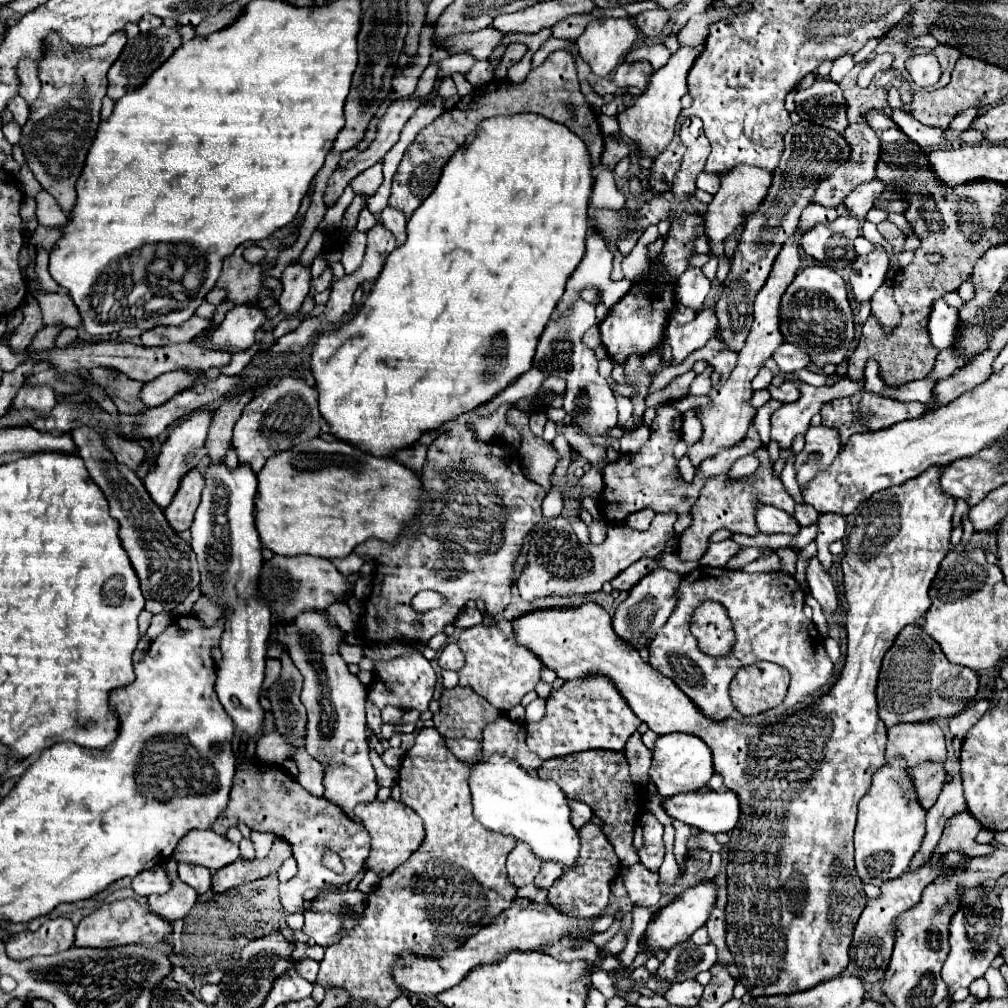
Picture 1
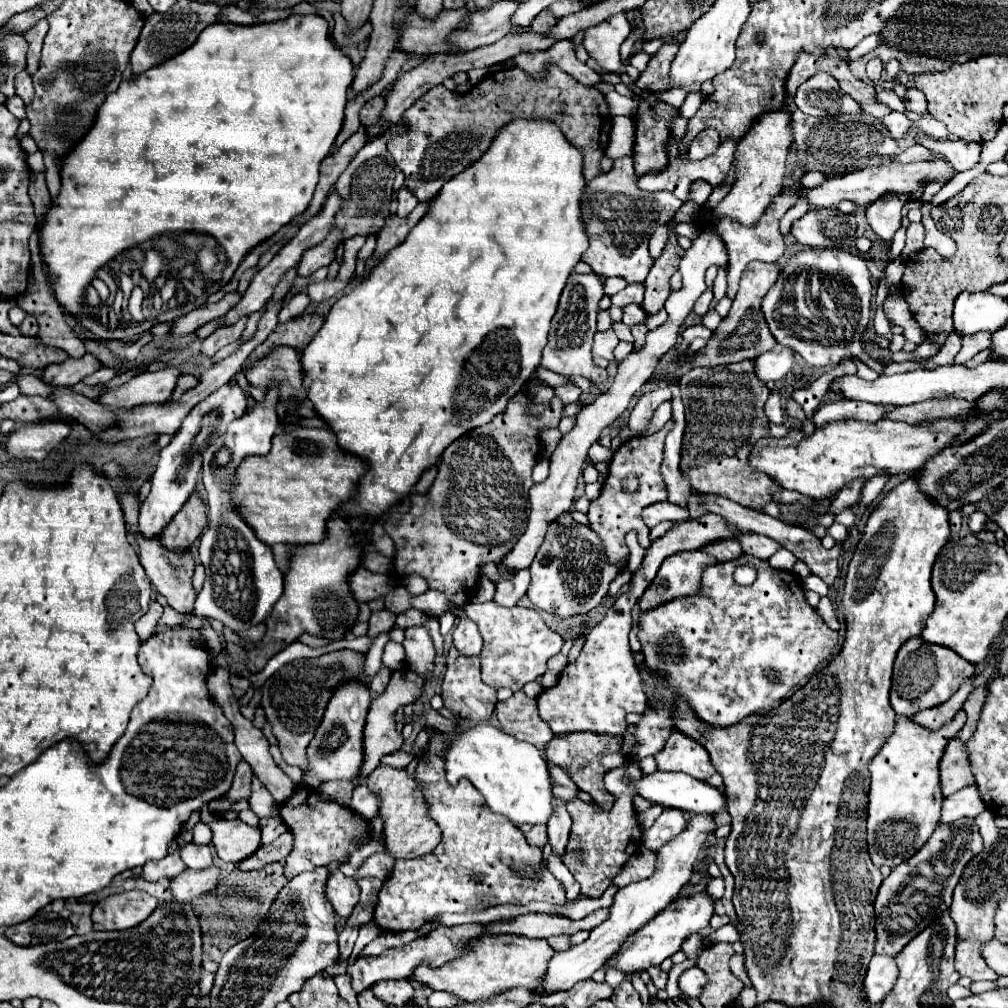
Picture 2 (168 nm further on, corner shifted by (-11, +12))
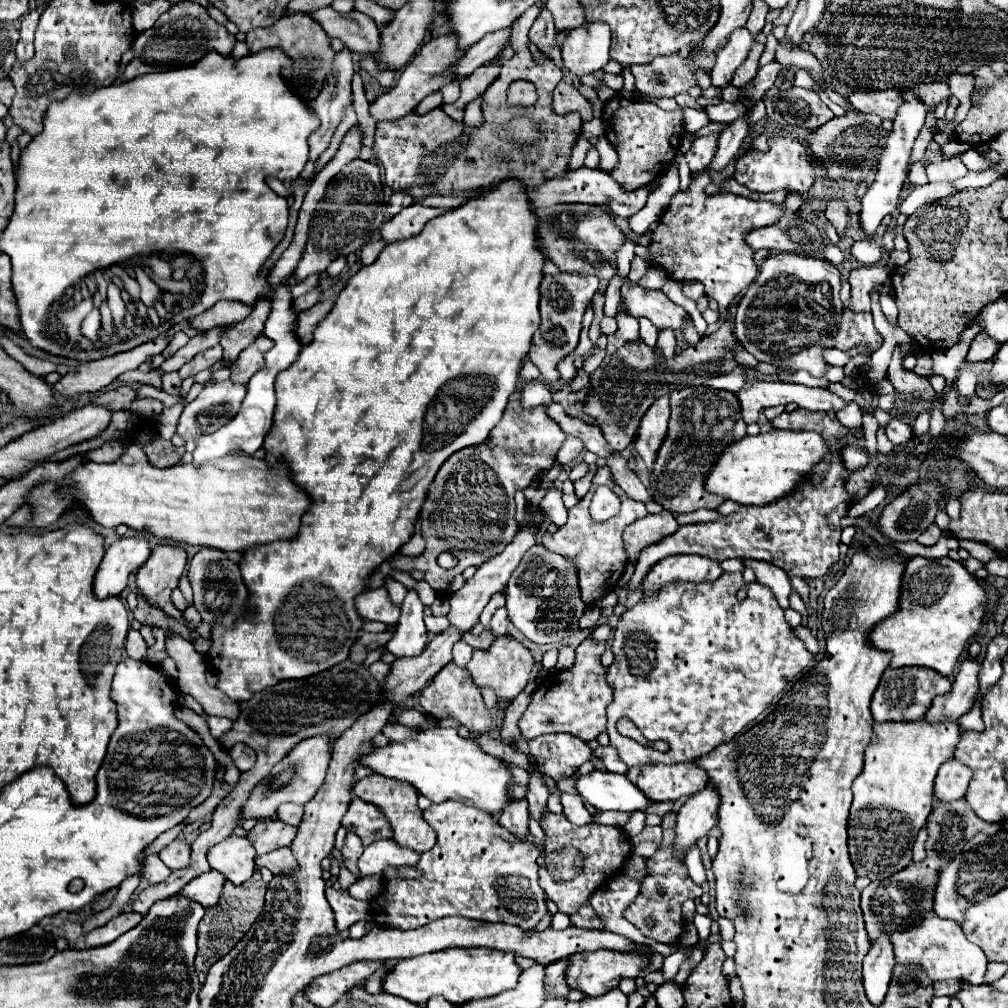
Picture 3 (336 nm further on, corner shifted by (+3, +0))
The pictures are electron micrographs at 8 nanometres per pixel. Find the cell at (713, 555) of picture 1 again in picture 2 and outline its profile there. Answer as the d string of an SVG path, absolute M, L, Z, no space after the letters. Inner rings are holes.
M742 534L738 542L746 554L752 554L760 560L768 560L780 548L778 542L770 540L768 536L760 536L760 534Z

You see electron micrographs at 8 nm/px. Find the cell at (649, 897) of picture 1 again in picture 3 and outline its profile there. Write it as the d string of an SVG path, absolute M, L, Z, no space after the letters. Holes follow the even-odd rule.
M626 876L612 878L606 886L598 888L592 894L592 906L598 910L598 916L602 918L606 930L618 932L622 936L630 936L630 940L636 940L636 944L650 944L644 936L638 934L638 928L634 928L628 920L624 920L622 912L628 908L630 900L634 900L640 892L640 882Z

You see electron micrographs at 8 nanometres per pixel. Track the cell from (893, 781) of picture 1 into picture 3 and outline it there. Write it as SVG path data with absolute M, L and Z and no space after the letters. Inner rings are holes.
M920 718L920 720L914 720L914 722L874 722L874 736L872 736L868 748L866 748L866 754L864 754L864 770L852 782L854 800L852 800L852 808L850 808L850 816L848 816L848 852L850 852L850 860L852 860L852 866L854 866L858 876L866 876L870 880L888 880L892 874L904 870L912 862L914 836L918 836L920 828L926 824L926 818L928 818L928 814L932 812L932 806L934 806L934 778L936 778L936 772L938 772L940 764L954 758L954 750L956 750L956 744L958 744L960 736L962 736L962 730L960 730L956 720L944 720L944 722L936 722L936 724L926 722L926 718Z

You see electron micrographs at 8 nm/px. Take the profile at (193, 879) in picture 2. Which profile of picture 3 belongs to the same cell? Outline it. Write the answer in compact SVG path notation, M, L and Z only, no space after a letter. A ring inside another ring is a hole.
M210 870L206 874L200 874L198 878L190 880L184 888L182 894L190 896L190 900L200 902L202 906L214 906L220 898L220 890L226 882L226 876L222 876L218 870Z

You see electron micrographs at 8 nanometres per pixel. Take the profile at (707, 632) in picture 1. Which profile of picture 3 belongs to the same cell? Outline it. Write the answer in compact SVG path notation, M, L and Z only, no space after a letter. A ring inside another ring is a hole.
M670 556L658 560L650 572L644 578L642 594L650 596L662 588L666 582L674 580L688 580L688 582L706 582L706 580L718 580L724 574L720 562L706 560L702 556Z

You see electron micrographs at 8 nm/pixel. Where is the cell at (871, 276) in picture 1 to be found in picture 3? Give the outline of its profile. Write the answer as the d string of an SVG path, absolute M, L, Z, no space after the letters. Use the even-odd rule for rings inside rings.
M908 88L902 92L902 100L904 104L898 108L896 112L896 118L894 118L894 126L892 126L892 132L886 140L886 146L882 150L882 156L878 158L878 172L876 172L876 180L874 184L868 188L866 196L862 198L862 212L860 212L860 224L862 224L862 230L868 234L868 236L874 236L876 228L880 226L880 222L884 220L884 216L888 214L894 214L894 210L898 208L900 204L900 198L902 198L902 182L904 182L904 176L906 176L906 166L908 166L908 158L910 158L910 152L912 152L912 146L914 146L914 140L918 138L922 126L924 126L924 116L926 116L926 106L922 104L922 100L918 98L918 94Z

